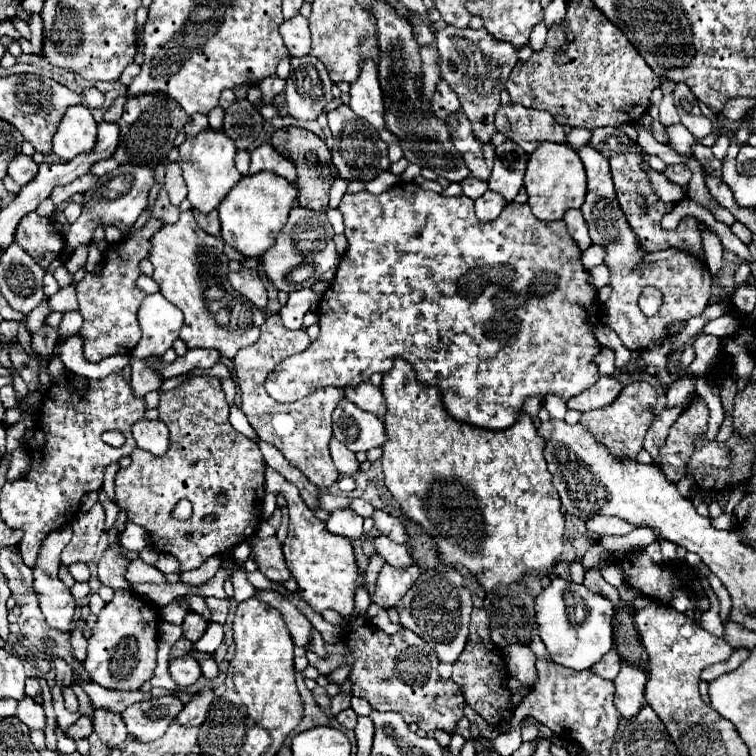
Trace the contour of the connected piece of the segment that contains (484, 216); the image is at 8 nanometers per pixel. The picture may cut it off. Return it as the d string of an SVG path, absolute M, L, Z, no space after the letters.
M487 191L485 195L481 195L477 201L475 201L475 213L477 213L477 219L481 223L489 223L493 221L495 217L499 217L499 213L503 211L503 207L507 205L507 201L495 193L495 191Z

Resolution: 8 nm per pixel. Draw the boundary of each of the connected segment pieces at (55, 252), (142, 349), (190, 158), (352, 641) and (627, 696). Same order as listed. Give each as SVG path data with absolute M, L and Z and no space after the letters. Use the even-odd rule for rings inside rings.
M35 211L21 219L15 231L15 243L19 243L43 269L47 269L65 247L65 239L53 227L51 219L41 217Z
M153 293L145 297L139 309L139 325L143 335L131 355L139 359L145 359L147 355L163 355L179 337L183 313L173 307L173 303L167 303L161 293Z
M205 129L195 137L191 135L185 137L183 145L179 147L179 165L189 189L187 199L191 201L193 209L201 213L213 211L215 207L219 207L227 191L231 191L231 187L239 183L241 175L235 169L235 155L237 155L237 147L231 139L227 139L227 135L223 135L223 131Z
M363 625L349 633L347 645L351 647L349 655L329 655L327 659L307 655L307 661L321 675L329 675L337 665L351 663L353 671L349 677L353 681L353 695L369 701L373 709L395 711L407 723L417 723L419 729L427 733L441 729L453 735L457 731L457 721L463 717L465 707L463 693L451 679L439 677L439 659L419 635L409 629L401 629L397 635L387 635L371 625Z
M621 663L621 673L615 683L615 707L623 719L633 719L645 705L645 671L629 663Z

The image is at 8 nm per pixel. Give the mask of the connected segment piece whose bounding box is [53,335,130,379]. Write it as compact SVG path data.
M69 335L63 341L59 341L53 353L63 361L63 365L69 371L79 373L81 377L87 379L101 379L111 371L121 371L130 362L128 354L111 356L98 363L87 361L83 356L83 341L79 335Z

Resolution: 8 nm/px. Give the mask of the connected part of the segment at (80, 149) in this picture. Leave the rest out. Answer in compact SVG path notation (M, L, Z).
M85 105L69 107L57 127L53 151L61 161L73 161L81 153L91 153L97 141L97 123Z

